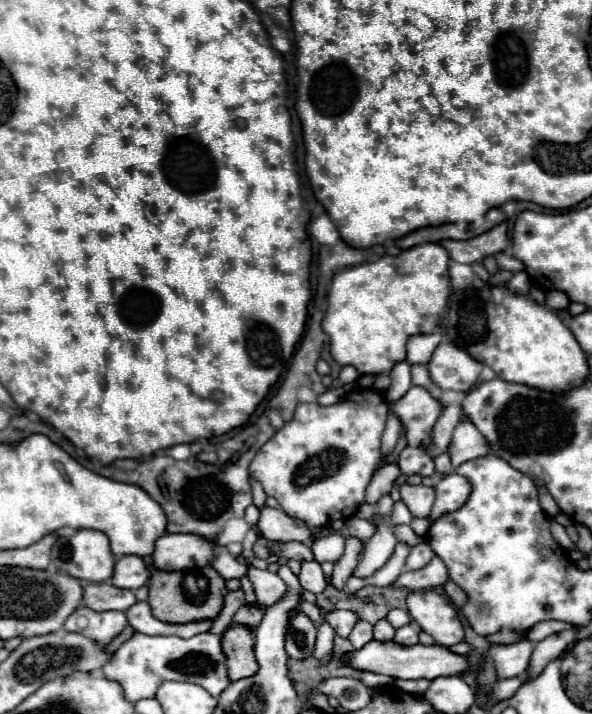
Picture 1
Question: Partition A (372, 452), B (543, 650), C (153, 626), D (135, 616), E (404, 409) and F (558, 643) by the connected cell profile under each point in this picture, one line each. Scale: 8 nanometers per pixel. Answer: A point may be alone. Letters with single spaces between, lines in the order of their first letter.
A
B F
C D
E

